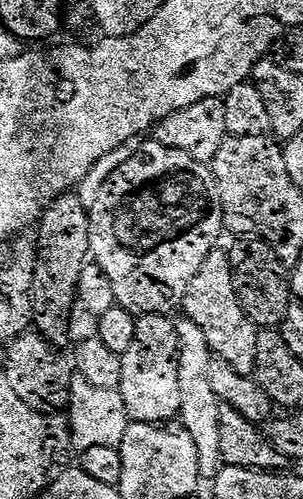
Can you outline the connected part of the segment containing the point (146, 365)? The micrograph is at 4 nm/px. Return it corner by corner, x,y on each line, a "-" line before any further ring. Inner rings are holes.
136,328
129,351
122,353
121,383
118,391
124,399
125,411
132,422
150,425
171,423
178,418
181,393
177,391
179,344
174,328

